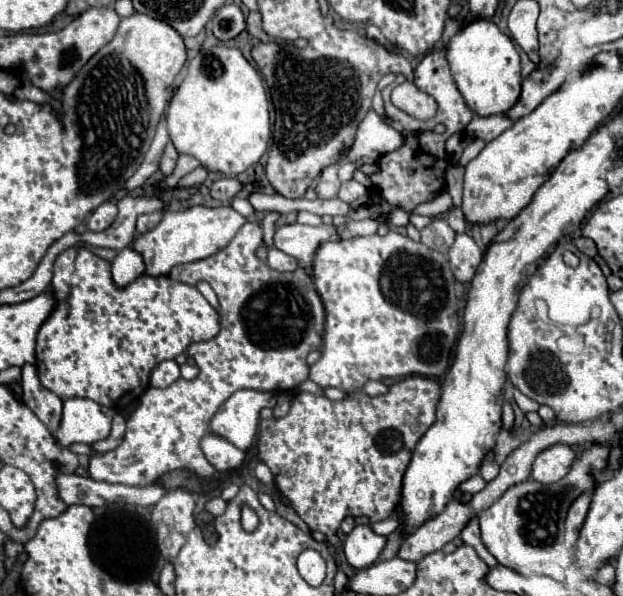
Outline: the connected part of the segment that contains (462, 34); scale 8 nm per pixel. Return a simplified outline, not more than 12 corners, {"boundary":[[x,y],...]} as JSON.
{"boundary":[[477,19],[445,45],[457,89],[479,117],[521,95],[513,41]]}

